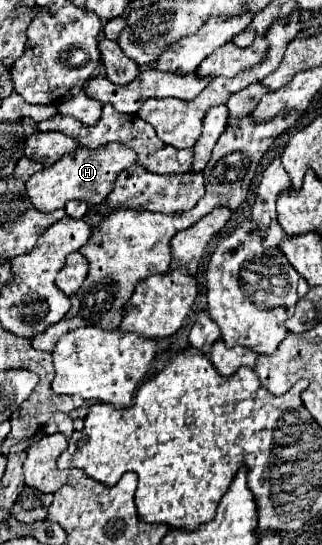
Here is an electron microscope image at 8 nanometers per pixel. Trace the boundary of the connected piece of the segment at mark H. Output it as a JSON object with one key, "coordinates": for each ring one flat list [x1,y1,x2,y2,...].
{"coordinates":[[109,143,107,147,99,147,99,149,89,149,79,145,79,151,75,151,75,155,63,155,59,163,35,173,27,181,25,193,31,199,33,207,43,213,63,209,67,201,73,201,73,199,87,201,89,205,99,205,103,203,103,199,107,199,107,195,111,193,111,187,115,187,117,175,123,169,131,167,135,161,137,161,135,151,131,151,131,147,125,147,121,143]]}

